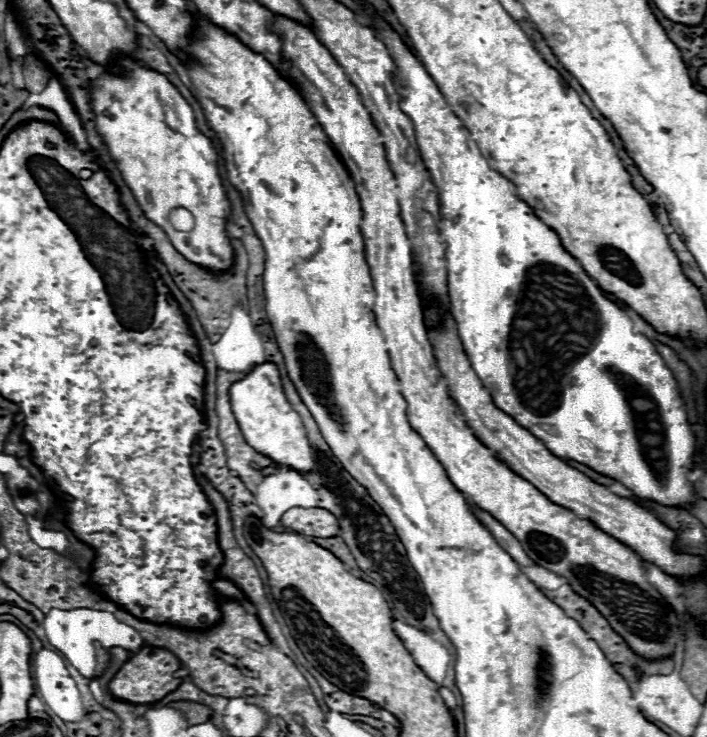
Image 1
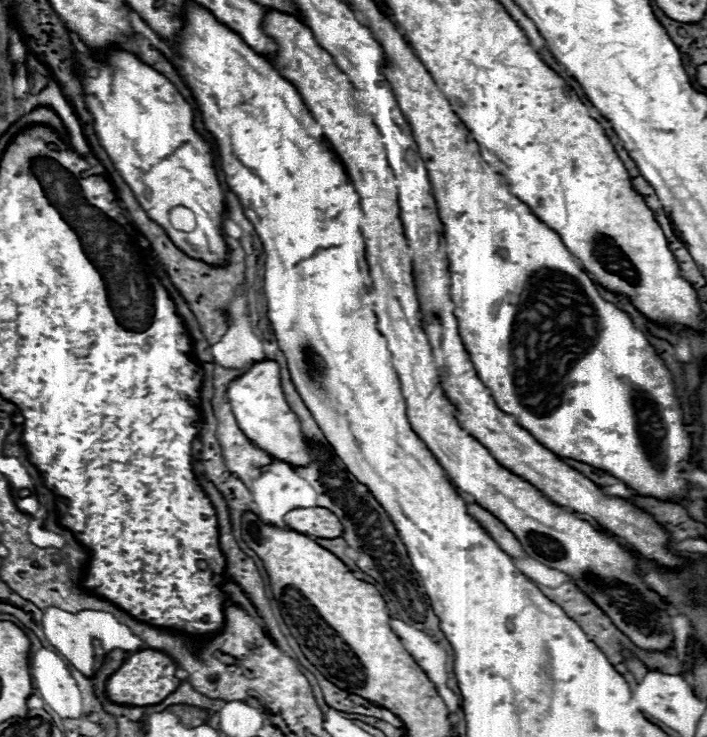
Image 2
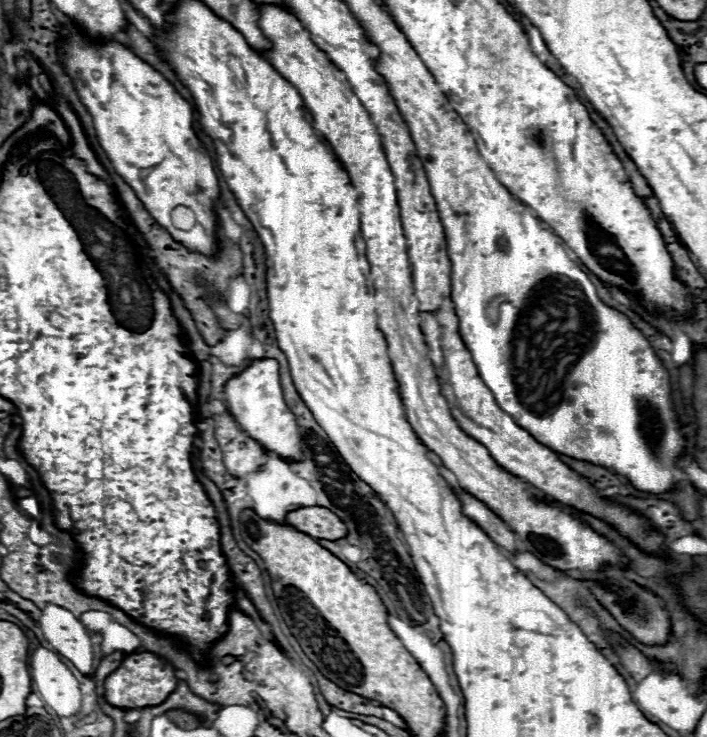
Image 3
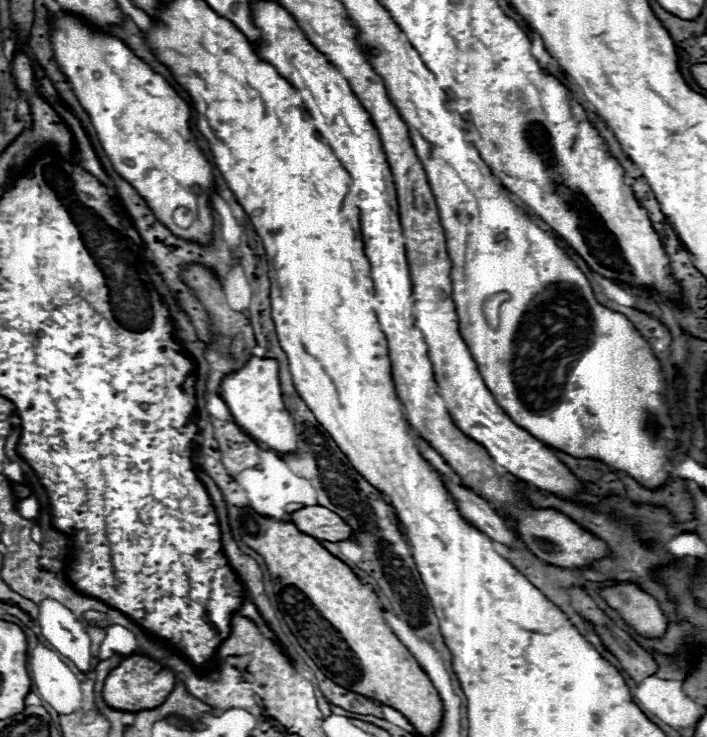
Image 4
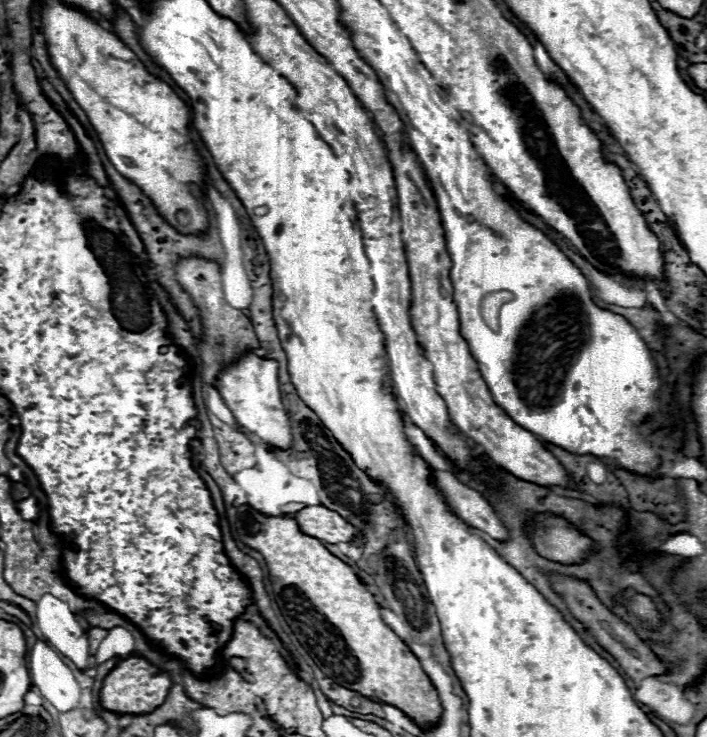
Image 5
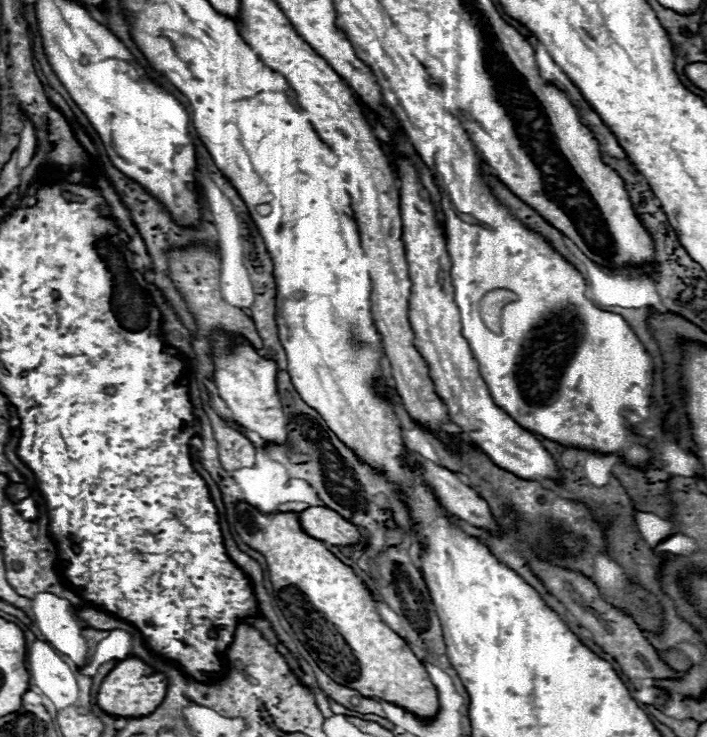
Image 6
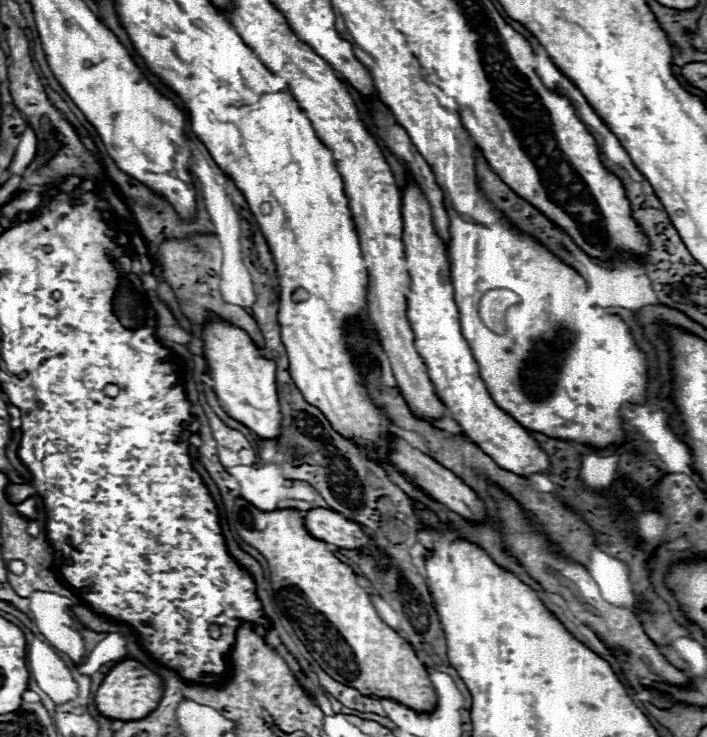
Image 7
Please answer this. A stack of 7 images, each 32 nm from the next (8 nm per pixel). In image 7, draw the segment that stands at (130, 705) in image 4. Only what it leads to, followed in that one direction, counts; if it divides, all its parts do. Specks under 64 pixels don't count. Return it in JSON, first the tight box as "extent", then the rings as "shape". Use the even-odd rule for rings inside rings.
{"extent":[94,660,164,720],"shape":[[[122,660],[118,662],[102,680],[94,704],[100,714],[114,718],[114,720],[140,720],[148,716],[158,702],[162,700],[164,694],[164,682],[162,676],[154,674],[148,666],[144,666],[138,660]]]}

